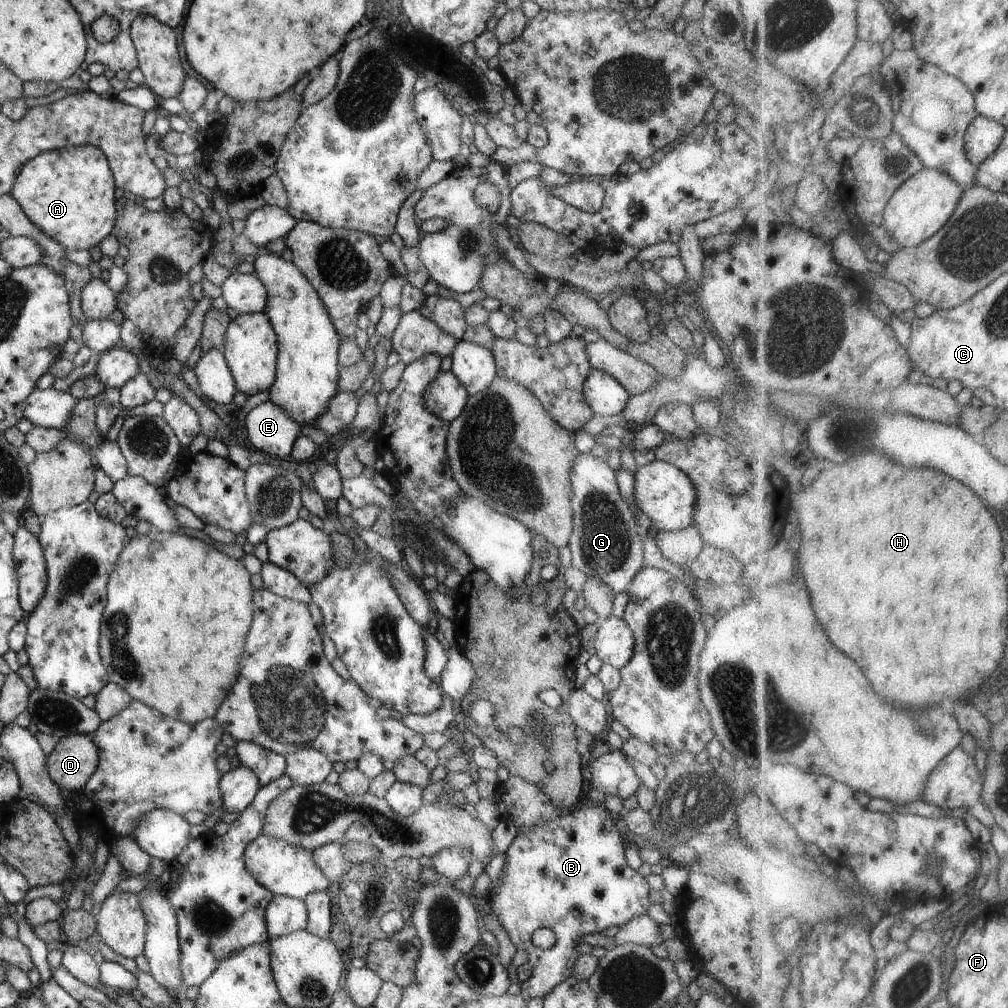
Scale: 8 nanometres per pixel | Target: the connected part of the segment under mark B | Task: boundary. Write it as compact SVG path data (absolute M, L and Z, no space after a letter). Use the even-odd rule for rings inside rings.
M588 798L572 810L558 810L558 814L550 820L542 819L536 824L521 826L505 851L506 860L501 875L492 883L487 904L512 944L528 953L532 976L521 984L522 998L543 999L555 986L572 976L580 956L578 944L582 936L600 933L602 929L614 925L621 927L633 918L646 915L652 908L651 888L646 879L626 863L625 845L613 818L605 805ZM538 928L553 930L556 942L552 948L544 950L532 943L532 934Z

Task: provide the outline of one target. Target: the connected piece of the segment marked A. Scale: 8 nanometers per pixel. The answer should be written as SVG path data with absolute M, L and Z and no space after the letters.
M92 145L40 153L18 172L12 198L42 232L68 250L90 250L115 228L114 177L103 150Z

